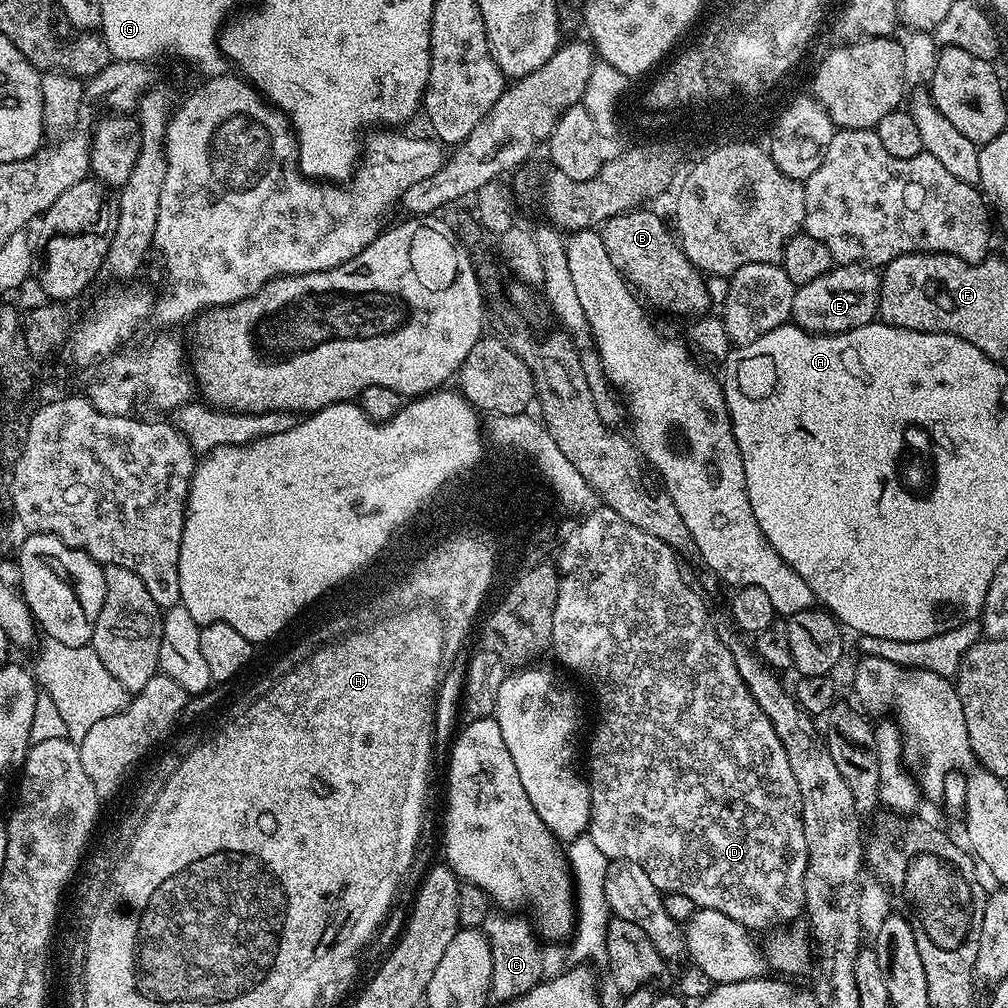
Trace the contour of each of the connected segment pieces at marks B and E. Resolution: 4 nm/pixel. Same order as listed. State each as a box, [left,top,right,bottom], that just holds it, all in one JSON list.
[[600,209,710,316],[791,264,880,334]]

